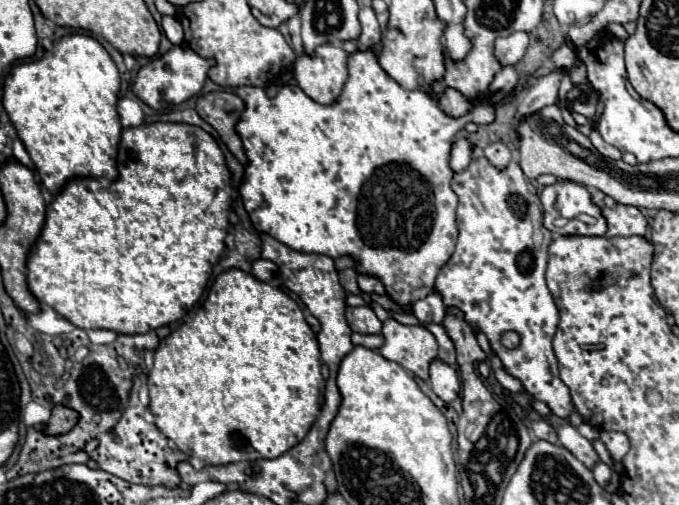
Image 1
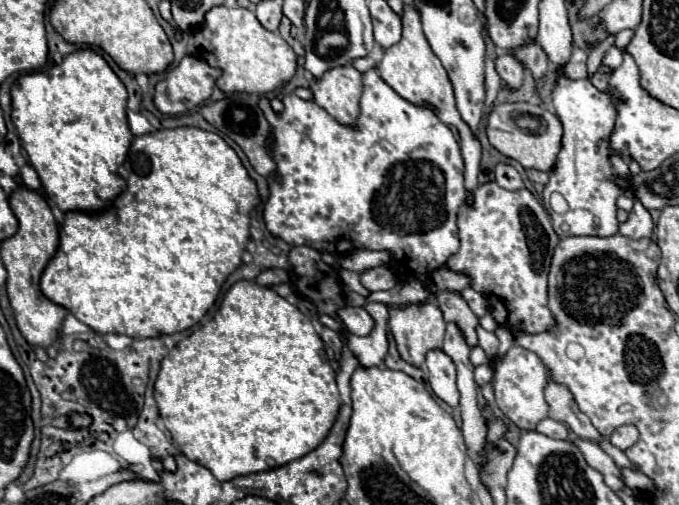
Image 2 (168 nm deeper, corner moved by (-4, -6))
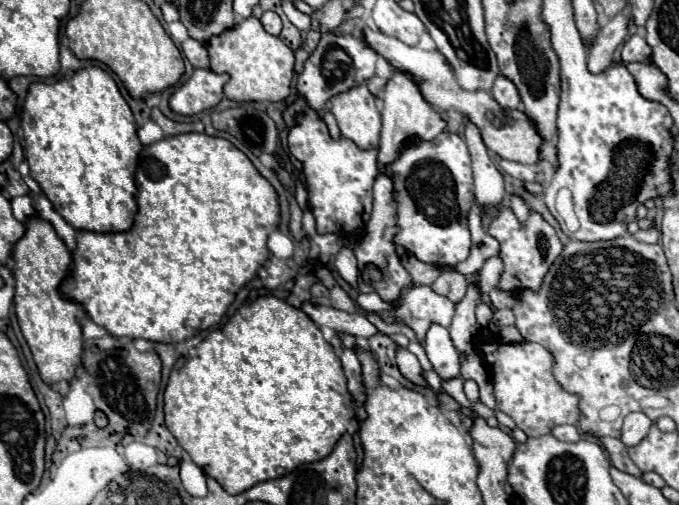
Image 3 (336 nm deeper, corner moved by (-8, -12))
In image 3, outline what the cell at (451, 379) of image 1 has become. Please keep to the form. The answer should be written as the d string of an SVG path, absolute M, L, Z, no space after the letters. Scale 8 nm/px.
M431 324L431 328L425 334L423 346L427 350L427 358L431 360L435 372L441 378L449 380L459 376L459 352L453 346L453 340L445 326Z

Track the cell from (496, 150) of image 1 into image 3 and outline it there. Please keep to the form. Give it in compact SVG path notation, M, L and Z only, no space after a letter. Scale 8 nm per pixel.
M513 196L513 198L511 198L511 210L515 212L517 220L519 220L521 224L525 224L525 220L527 220L527 216L529 216L529 208L527 208L527 204L525 204L519 196Z

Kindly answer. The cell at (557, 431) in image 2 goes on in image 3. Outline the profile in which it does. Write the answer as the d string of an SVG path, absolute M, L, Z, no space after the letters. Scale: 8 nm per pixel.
M563 424L563 426L555 426L553 428L553 436L557 440L563 440L563 442L577 442L581 438L579 430L575 426L569 426L569 424Z

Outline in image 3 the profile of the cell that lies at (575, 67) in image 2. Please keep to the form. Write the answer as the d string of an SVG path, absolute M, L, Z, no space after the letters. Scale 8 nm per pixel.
M617 14L601 28L599 36L589 46L589 52L587 52L589 72L597 74L613 64L615 50L629 38L629 22L631 22L629 16Z

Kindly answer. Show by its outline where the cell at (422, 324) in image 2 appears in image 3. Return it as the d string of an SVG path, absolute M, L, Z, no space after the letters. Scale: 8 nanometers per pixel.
M413 284L401 298L395 318L415 330L419 340L423 340L431 324L449 326L455 312L455 304L445 296L433 292L431 286Z

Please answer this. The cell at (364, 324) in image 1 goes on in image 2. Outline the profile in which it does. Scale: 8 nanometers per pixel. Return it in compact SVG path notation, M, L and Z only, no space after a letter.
M345 306L345 308L339 310L337 314L339 314L339 318L343 320L343 324L347 326L349 334L367 336L367 334L373 330L373 318L371 318L363 308Z

